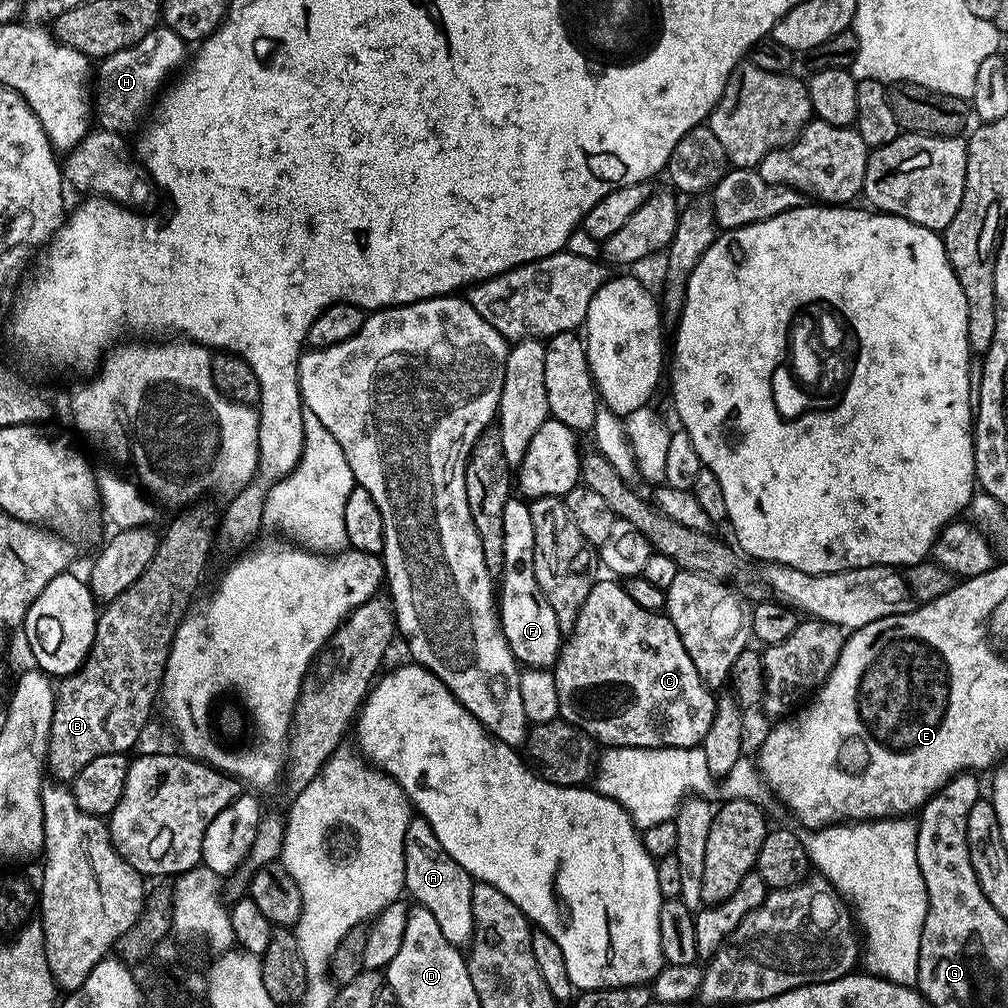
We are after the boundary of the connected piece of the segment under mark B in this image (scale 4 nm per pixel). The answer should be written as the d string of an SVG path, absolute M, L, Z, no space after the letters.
M196 502L183 510L168 524L164 536L159 537L154 558L150 566L126 589L121 596L107 601L96 617L96 633L92 649L73 676L59 681L54 706L54 722L50 726L50 742L46 757L46 768L57 781L70 782L98 754L107 752L131 753L131 748L140 740L148 719L152 716L152 703L157 703L160 686L164 678L164 664L168 660L168 649L176 634L176 625L189 611L188 603L204 576L208 564L208 551L214 548L214 537L218 532L218 512L208 504Z

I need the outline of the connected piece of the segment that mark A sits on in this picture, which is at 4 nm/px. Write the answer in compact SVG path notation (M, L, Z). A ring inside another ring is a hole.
M413 818L404 835L404 886L407 895L412 895L419 907L430 910L438 922L438 930L442 930L442 938L455 946L464 946L472 938L472 885L471 874L462 870L450 854L442 850L438 838L434 838L434 830L424 820Z

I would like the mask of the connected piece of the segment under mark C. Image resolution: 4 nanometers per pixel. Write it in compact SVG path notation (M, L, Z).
M597 579L593 588L582 602L580 613L571 631L560 646L560 657L554 665L554 675L558 686L559 719L574 725L604 746L614 748L699 748L704 743L706 734L710 734L710 726L714 722L717 697L713 689L702 682L698 670L694 670L694 662L690 662L690 654L686 654L686 646L682 646L682 638L678 638L678 630L668 621L667 615L657 614L638 606L630 594L626 594L623 583L615 579Z

